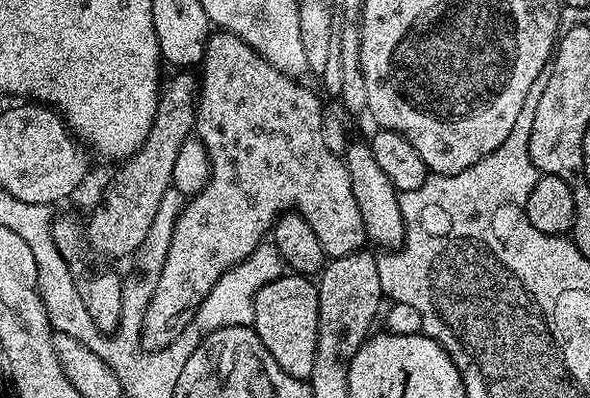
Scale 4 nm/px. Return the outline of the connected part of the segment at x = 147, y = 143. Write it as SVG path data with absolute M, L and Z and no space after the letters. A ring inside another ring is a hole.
M176 72L172 79L163 83L160 99L154 112L154 124L150 132L131 158L127 159L112 174L104 186L104 199L86 218L86 246L89 251L104 258L124 258L132 254L148 238L156 213L164 202L164 193L172 182L176 161L184 141L193 137L196 128L196 103L198 101L198 78L192 72Z

